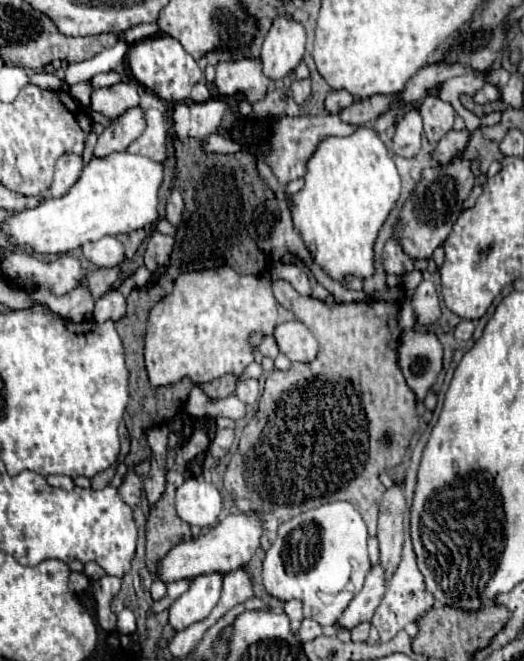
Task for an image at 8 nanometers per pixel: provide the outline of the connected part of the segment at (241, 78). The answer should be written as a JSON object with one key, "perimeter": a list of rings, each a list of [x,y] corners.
{"perimeter":[[[242,58],[238,62],[226,62],[216,66],[216,86],[224,96],[242,92],[252,104],[264,98],[268,84],[270,80],[262,74],[262,66],[254,58]]]}

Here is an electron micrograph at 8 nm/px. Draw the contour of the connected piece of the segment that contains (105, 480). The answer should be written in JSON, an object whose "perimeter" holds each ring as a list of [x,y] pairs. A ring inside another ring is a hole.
{"perimeter":[[[108,468],[108,470],[98,472],[98,474],[92,478],[92,488],[104,488],[106,484],[110,484],[110,482],[112,482],[114,474],[116,474],[116,470],[114,470],[114,468]]]}

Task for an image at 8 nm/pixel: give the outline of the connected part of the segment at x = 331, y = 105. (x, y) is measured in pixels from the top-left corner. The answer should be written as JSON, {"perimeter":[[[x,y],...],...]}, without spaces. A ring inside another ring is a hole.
{"perimeter":[[[346,90],[340,92],[330,92],[326,102],[324,102],[324,112],[328,114],[338,114],[338,110],[344,110],[354,102],[354,96],[350,96]]]}

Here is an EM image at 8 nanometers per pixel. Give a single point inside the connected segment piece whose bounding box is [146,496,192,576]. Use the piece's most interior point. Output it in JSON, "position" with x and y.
{"position":[165,529]}

